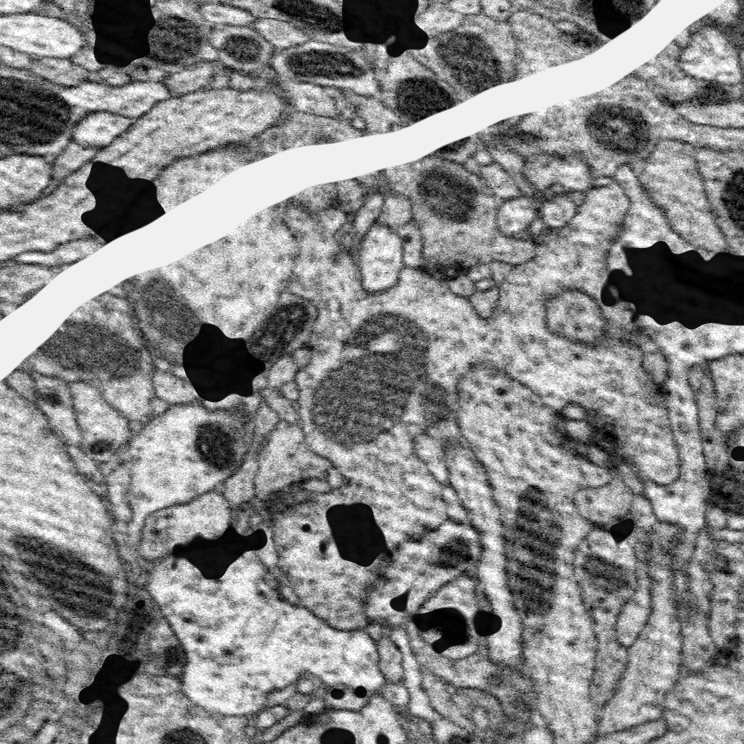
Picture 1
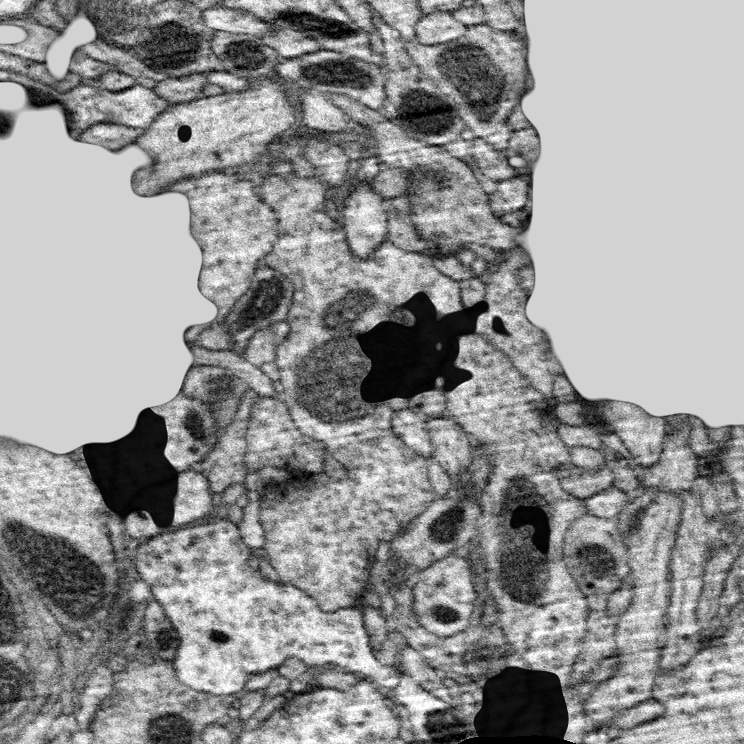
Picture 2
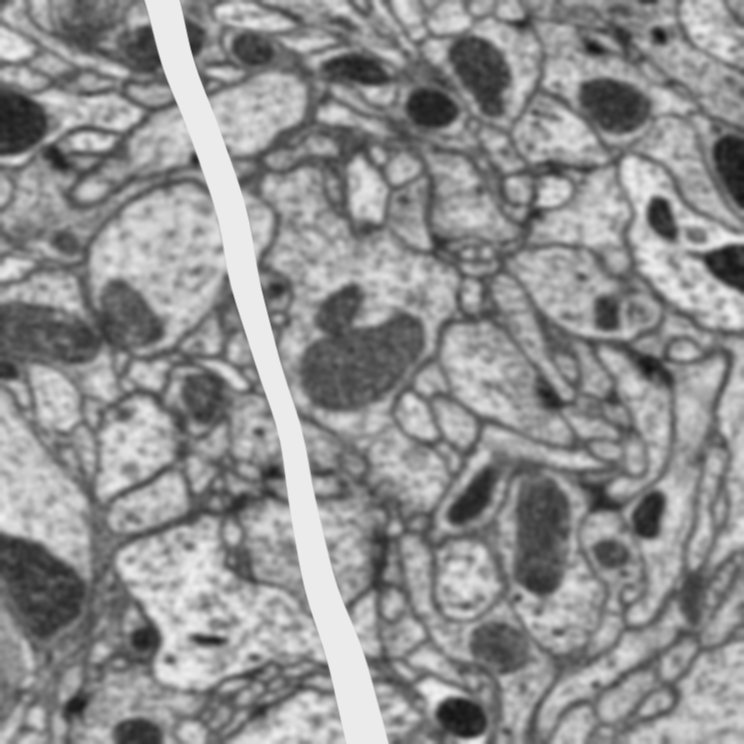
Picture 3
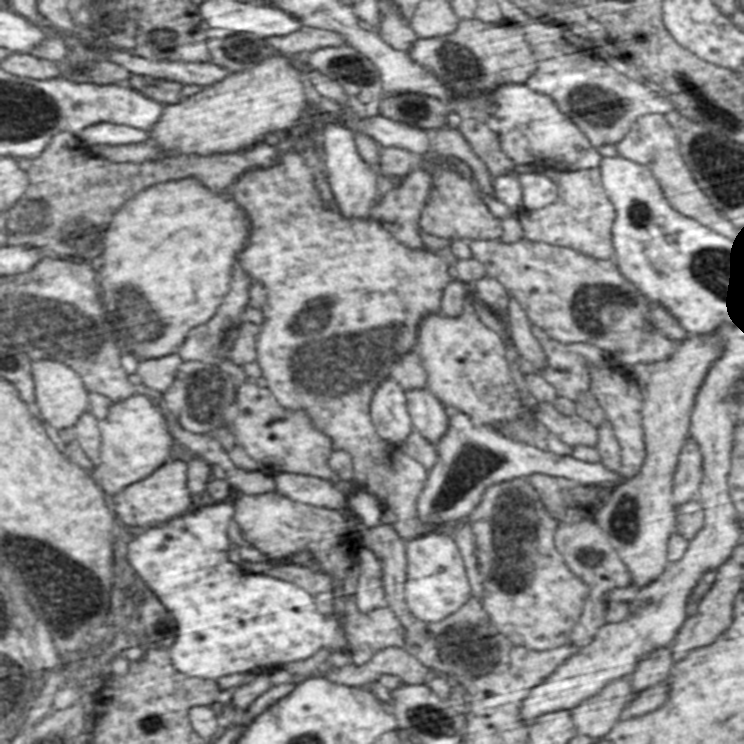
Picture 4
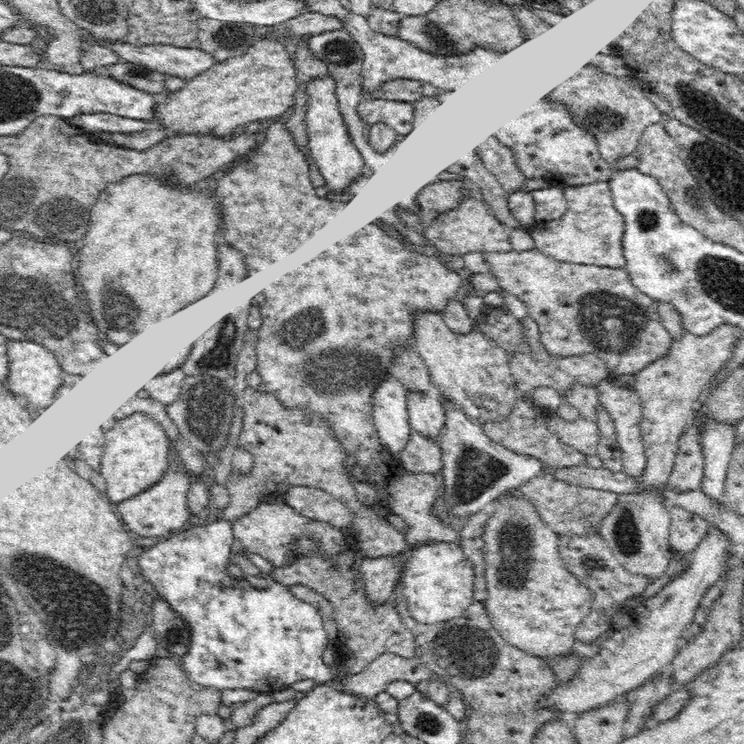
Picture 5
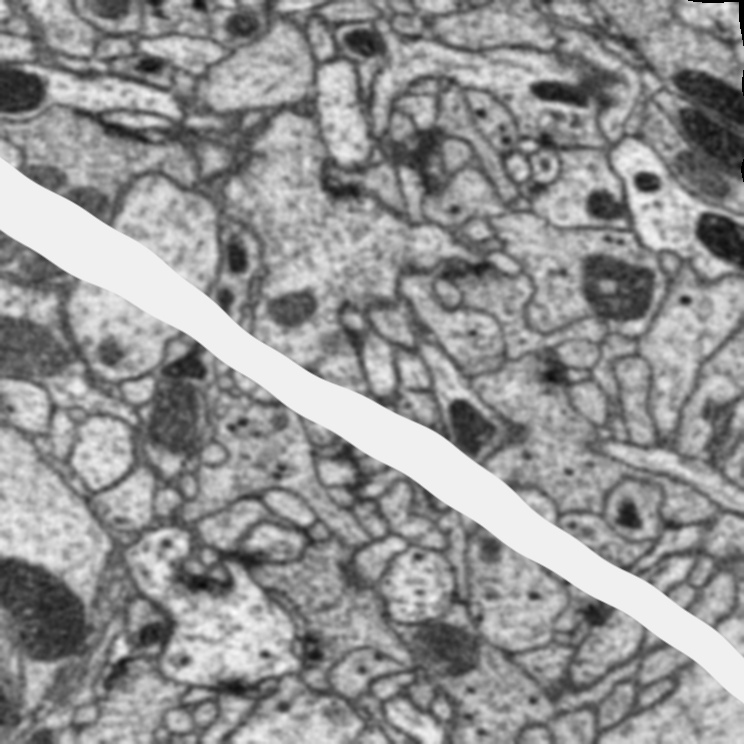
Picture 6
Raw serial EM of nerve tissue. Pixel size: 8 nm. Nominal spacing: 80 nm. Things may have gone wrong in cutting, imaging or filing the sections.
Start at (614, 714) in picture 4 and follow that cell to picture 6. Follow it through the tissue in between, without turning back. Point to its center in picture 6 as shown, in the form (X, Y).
(572, 732)

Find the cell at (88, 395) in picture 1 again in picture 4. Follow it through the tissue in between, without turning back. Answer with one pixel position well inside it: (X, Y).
(63, 397)

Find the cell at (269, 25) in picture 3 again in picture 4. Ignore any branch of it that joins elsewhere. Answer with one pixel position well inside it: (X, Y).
(221, 13)

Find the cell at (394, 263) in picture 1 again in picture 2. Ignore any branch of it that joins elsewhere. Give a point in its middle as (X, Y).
(365, 218)

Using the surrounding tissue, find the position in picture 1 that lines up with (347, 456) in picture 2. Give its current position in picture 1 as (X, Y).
(352, 467)

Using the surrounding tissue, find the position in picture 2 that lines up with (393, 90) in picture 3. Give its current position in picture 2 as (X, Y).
(382, 93)

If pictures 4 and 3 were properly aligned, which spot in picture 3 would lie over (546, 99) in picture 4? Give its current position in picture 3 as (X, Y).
(559, 95)

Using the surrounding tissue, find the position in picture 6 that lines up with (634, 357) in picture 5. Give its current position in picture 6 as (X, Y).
(645, 321)

